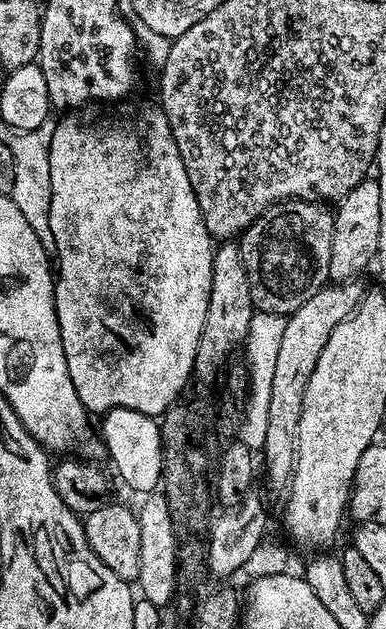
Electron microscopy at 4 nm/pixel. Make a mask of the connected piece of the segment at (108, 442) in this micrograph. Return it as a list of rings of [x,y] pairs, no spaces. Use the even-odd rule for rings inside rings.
[[[128,408],[107,410],[101,415],[100,422],[102,422],[101,445],[104,450],[106,446],[119,476],[132,489],[139,490],[139,495],[146,496],[157,491],[164,478],[164,447],[159,423],[149,414],[132,412]]]

